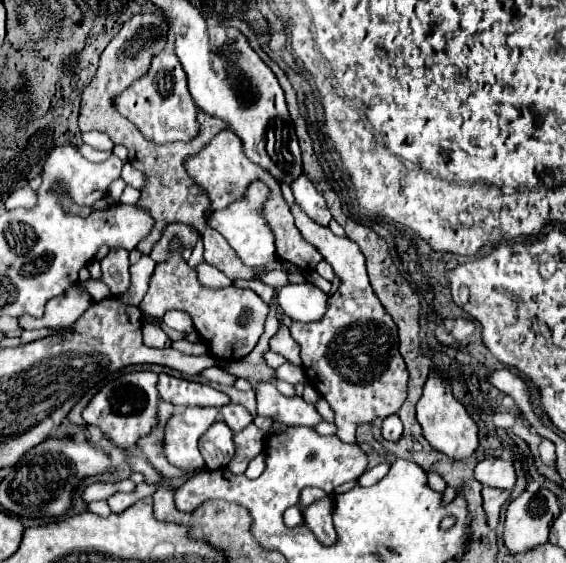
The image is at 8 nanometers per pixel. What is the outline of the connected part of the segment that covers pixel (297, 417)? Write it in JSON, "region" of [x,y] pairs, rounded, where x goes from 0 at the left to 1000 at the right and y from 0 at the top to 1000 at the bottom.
{"region":[[[482,682],[454,686],[454,735],[479,739],[486,750],[511,757],[557,757],[571,742],[557,728],[557,721],[542,718],[528,703],[500,703],[489,696]]]}

